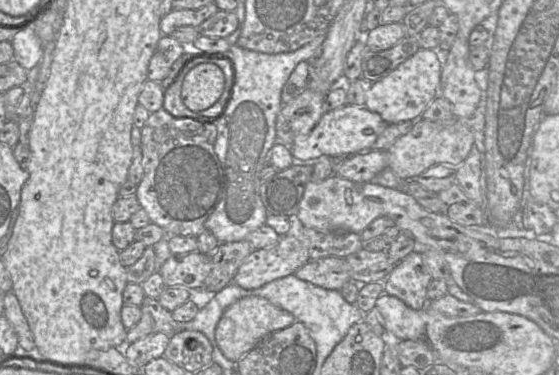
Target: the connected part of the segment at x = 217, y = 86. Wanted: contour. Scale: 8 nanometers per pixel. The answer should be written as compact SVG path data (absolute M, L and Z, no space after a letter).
M201 63L185 76L182 101L194 112L210 108L221 96L225 87L223 71L215 64Z

